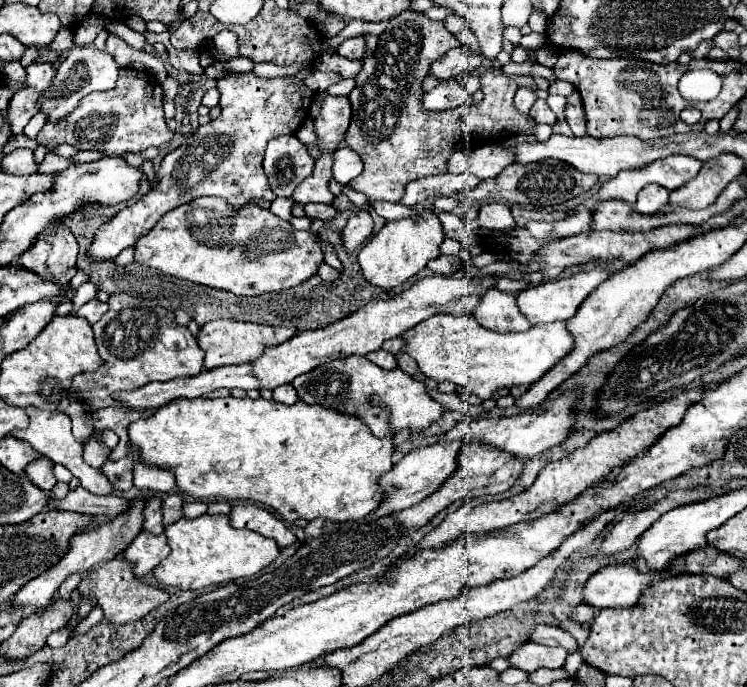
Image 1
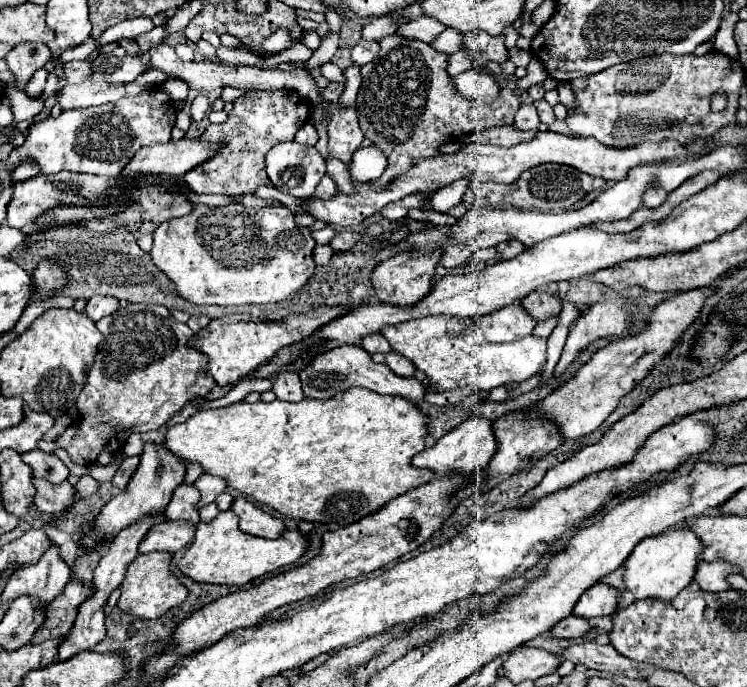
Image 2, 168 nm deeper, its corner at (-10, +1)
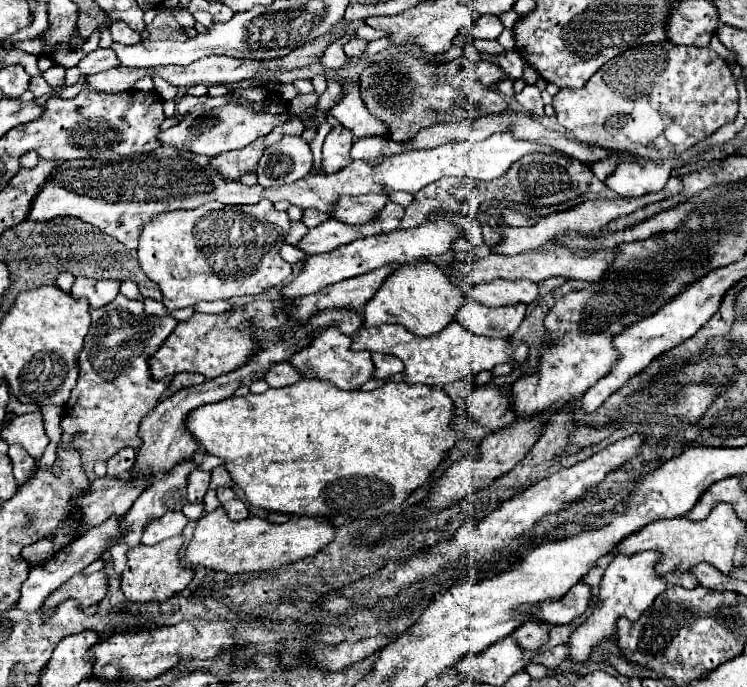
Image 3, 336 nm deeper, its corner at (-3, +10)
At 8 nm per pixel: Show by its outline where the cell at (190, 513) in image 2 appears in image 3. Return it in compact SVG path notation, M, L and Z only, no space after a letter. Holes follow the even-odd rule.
M200 468L188 476L188 500L190 502L202 502L210 484L210 476L212 476L210 472L204 472Z

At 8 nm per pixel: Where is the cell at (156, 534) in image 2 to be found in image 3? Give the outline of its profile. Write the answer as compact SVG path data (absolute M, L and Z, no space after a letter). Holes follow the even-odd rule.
M166 512L164 516L156 518L152 524L144 526L144 534L142 534L142 544L158 544L170 536L182 534L184 526L186 526L186 516L182 512Z

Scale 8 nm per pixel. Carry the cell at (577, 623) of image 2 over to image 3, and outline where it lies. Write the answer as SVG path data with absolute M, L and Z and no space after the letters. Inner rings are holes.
M528 620L528 624L522 624L520 628L516 628L516 632L512 632L512 638L524 650L538 650L548 640L548 630L548 624Z

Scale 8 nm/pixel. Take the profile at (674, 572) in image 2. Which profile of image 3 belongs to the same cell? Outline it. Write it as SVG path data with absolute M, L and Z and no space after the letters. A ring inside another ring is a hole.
M640 552L636 556L620 556L620 554L614 556L614 560L610 562L610 566L606 568L606 572L602 576L596 608L570 634L570 640L568 640L568 660L570 662L574 662L574 664L586 662L596 646L600 646L606 640L616 636L618 618L628 618L630 622L636 622L642 616L642 612L654 602L654 598L666 590L666 582L662 580L662 576L658 576L654 572L656 562L658 562L656 552Z

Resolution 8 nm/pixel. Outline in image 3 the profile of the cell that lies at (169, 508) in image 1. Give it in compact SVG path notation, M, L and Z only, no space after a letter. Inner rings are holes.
M218 466L212 472L212 482L210 482L210 488L220 488L220 486L224 486L224 488L234 486L234 482L232 482L232 478L230 478L230 474L228 474L228 470L224 466Z

